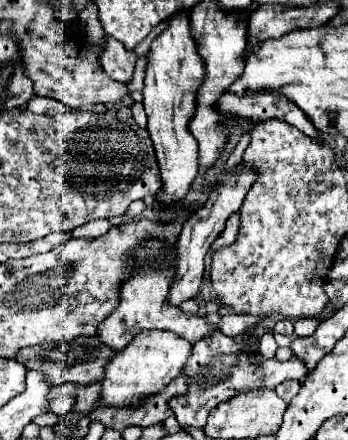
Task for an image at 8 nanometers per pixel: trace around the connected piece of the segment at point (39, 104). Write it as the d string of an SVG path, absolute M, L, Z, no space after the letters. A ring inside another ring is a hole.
M33 96L27 104L27 108L33 114L47 114L47 116L55 116L59 112L65 112L65 104L55 100L55 98L41 98L41 96Z

